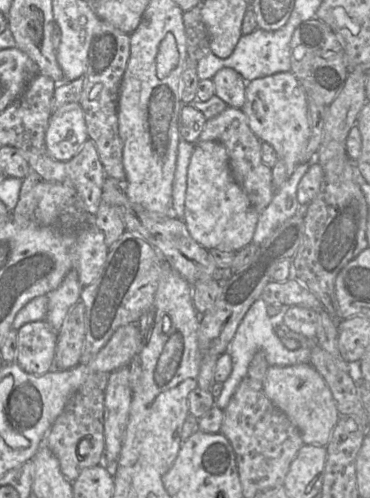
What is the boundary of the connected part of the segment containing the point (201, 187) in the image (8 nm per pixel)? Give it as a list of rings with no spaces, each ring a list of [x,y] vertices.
[[[197,141],[187,171],[183,221],[195,242],[206,250],[236,253],[252,242],[259,213],[235,181],[226,148],[216,141]]]

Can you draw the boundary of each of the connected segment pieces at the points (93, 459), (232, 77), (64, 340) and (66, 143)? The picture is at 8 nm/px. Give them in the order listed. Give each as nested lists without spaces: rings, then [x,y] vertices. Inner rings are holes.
[[[106,372],[91,375],[68,400],[44,439],[44,445],[57,457],[62,474],[70,482],[76,480],[85,468],[104,462],[104,399],[109,375]],[[82,439],[91,443],[91,451],[85,459],[80,459],[77,453]]]
[[[232,68],[220,69],[212,78],[215,95],[223,100],[228,107],[241,109],[245,103],[247,82]]]
[[[76,303],[58,332],[54,369],[67,370],[79,364],[85,340],[85,306]]]
[[[71,102],[51,115],[45,133],[49,155],[58,161],[68,161],[80,150],[88,139],[82,108]]]

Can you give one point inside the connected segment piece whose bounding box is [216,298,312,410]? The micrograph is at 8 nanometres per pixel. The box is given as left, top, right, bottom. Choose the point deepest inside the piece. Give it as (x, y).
(256, 331)

